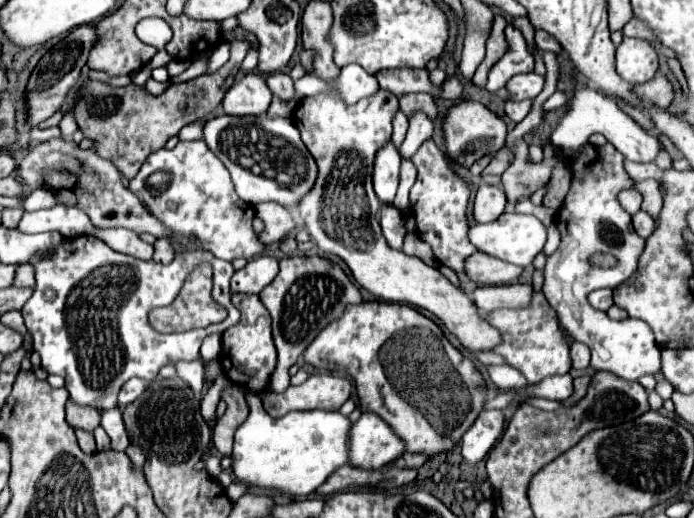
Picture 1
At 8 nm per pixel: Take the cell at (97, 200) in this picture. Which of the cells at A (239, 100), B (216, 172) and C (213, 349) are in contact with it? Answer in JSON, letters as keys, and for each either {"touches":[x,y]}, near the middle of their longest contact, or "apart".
{"A":"apart","B":{"touches":[147,209]},"C":"apart"}

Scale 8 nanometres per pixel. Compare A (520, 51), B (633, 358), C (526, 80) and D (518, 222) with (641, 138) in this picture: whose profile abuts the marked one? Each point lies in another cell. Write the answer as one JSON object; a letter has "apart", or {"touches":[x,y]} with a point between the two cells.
{"A":"apart","B":{"touches":[617,149]},"C":"apart","D":"apart"}

